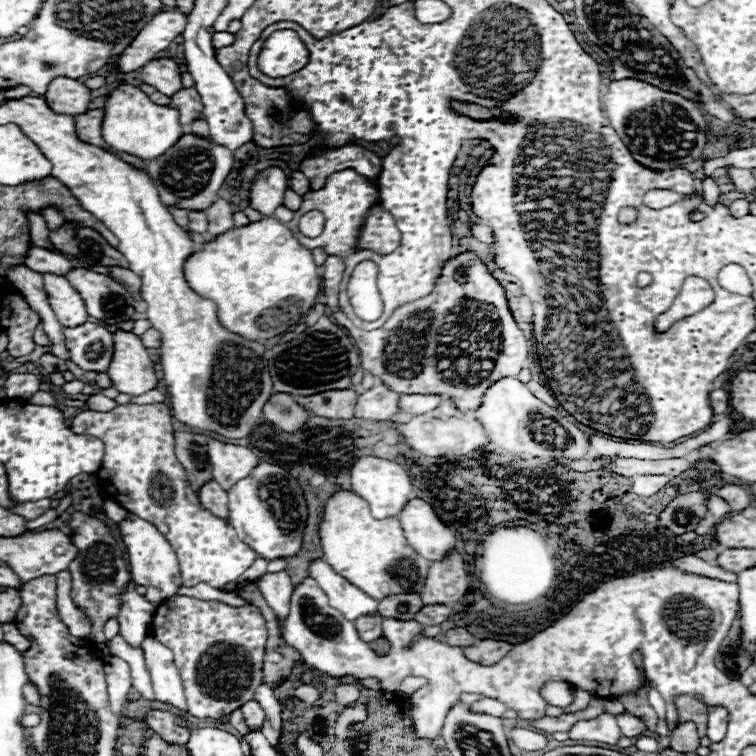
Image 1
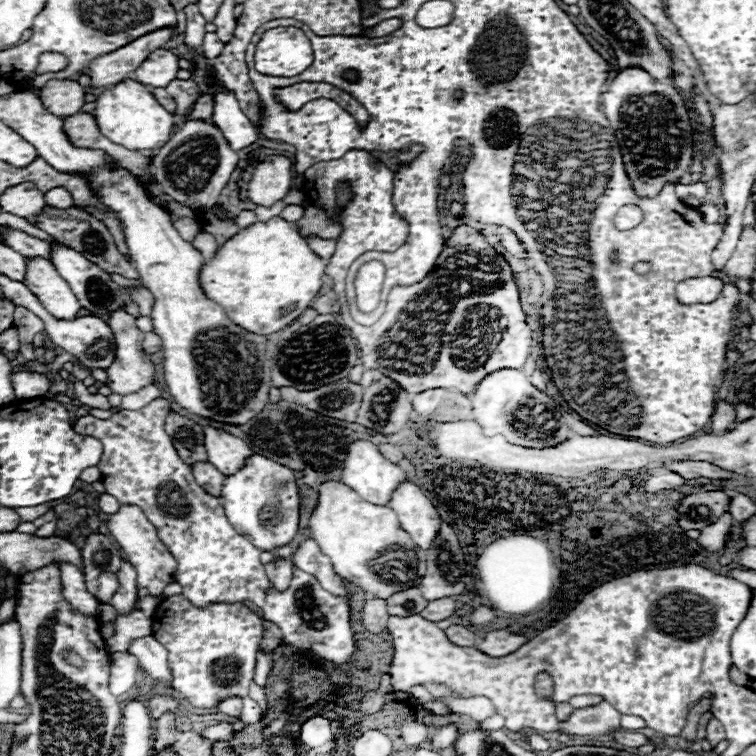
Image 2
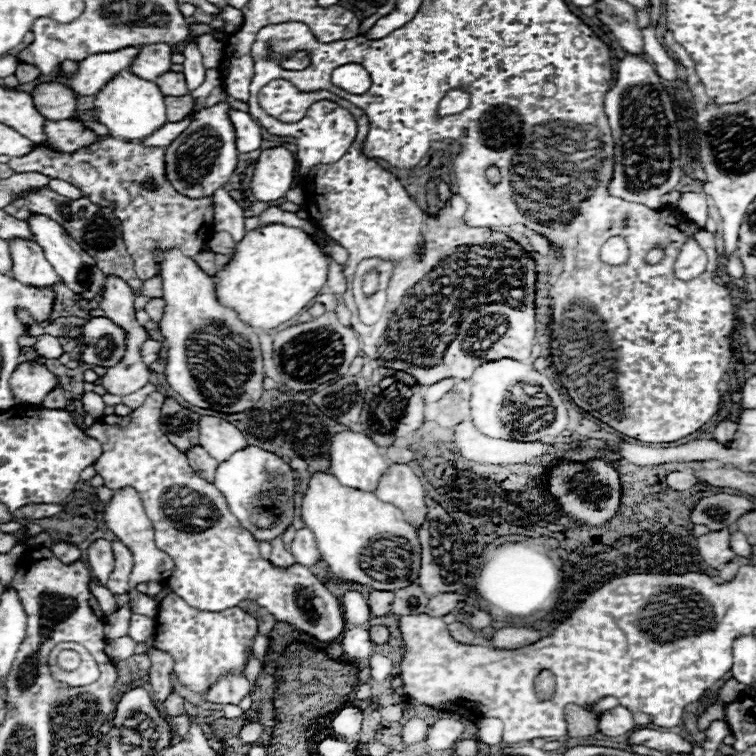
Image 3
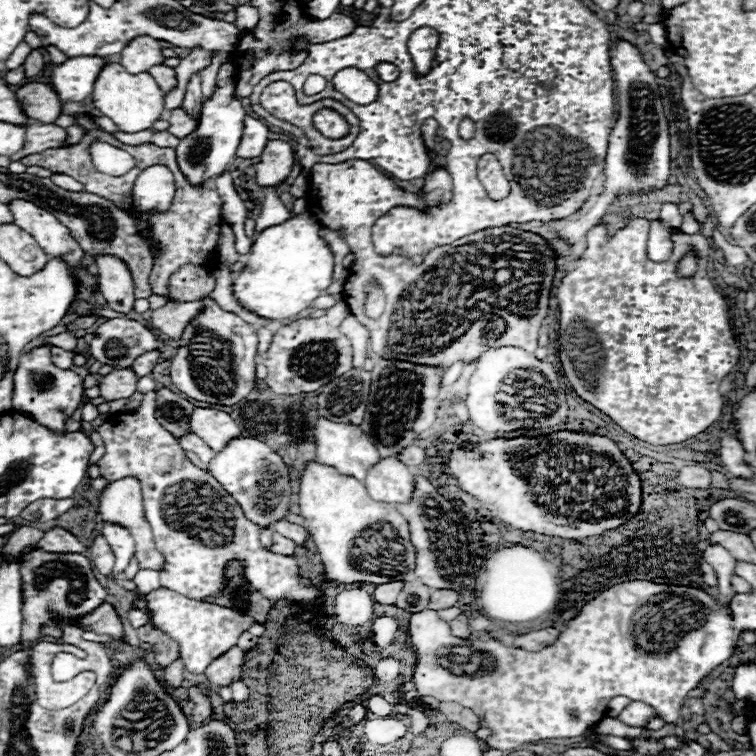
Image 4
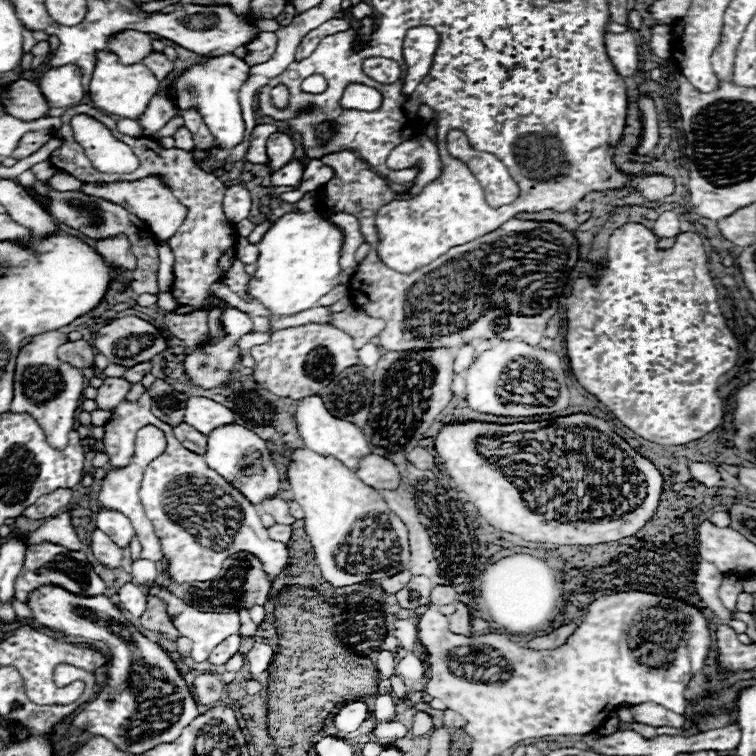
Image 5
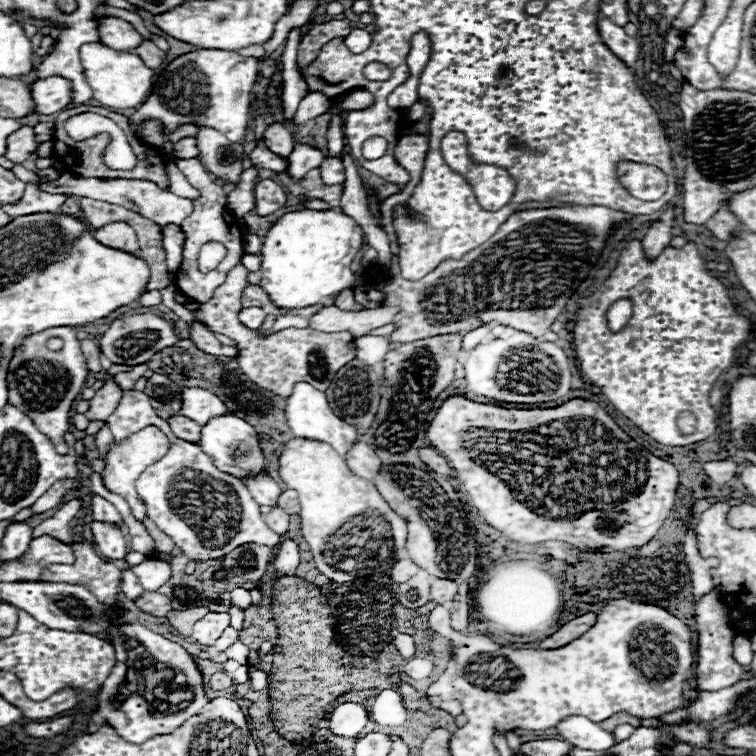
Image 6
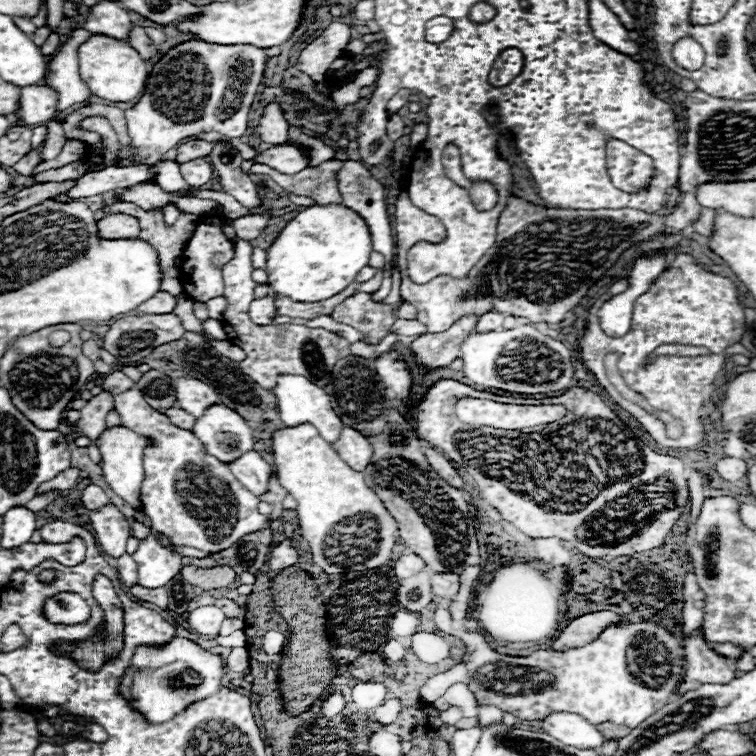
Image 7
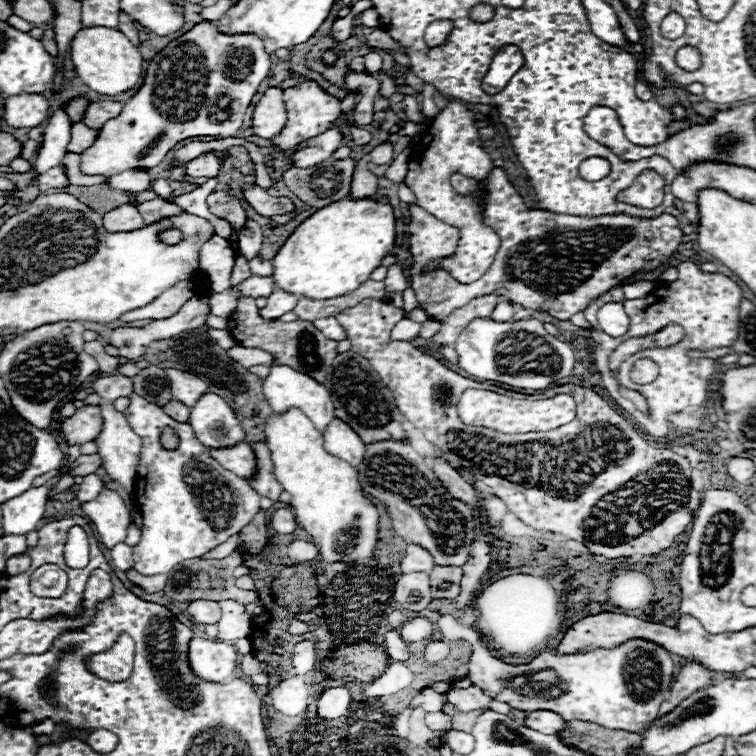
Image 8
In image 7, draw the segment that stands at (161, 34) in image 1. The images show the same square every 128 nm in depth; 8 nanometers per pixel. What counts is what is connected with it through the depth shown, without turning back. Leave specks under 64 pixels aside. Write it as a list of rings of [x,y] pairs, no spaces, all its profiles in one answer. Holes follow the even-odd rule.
[[[28,86],[20,90],[20,118],[26,126],[44,124],[56,112],[58,92],[50,86]]]

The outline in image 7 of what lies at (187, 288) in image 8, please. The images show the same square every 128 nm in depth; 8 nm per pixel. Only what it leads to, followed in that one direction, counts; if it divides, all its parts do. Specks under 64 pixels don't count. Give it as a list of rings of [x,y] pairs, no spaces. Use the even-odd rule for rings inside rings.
[[[158,292],[140,306],[142,314],[170,314],[176,308],[176,296],[168,292]]]

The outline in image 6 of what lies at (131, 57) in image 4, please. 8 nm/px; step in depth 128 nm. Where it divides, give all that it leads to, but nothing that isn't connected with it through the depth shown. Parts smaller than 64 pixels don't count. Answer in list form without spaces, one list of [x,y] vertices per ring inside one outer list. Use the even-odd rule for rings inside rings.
[[[106,16],[100,20],[98,30],[100,42],[114,50],[134,50],[142,42],[142,36],[134,30],[134,26],[122,18]]]

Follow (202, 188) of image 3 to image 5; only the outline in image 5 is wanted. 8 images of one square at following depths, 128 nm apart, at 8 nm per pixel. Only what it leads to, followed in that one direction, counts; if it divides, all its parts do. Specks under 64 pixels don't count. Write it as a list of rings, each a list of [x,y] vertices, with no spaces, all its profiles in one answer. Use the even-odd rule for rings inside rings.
[[[222,54],[210,58],[204,64],[192,64],[182,74],[178,74],[170,84],[184,84],[180,86],[180,100],[194,100],[198,114],[204,118],[206,126],[216,136],[216,142],[222,148],[234,148],[244,140],[244,120],[238,92],[242,84],[248,80],[248,76],[250,66],[242,58],[236,58],[234,54]]]

